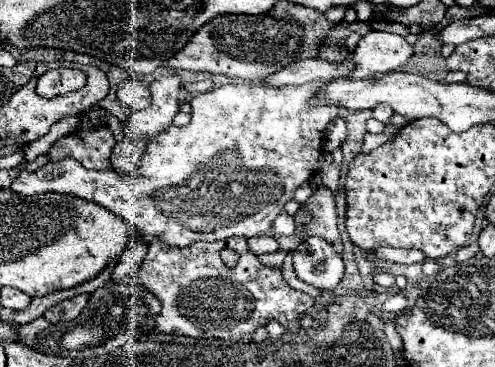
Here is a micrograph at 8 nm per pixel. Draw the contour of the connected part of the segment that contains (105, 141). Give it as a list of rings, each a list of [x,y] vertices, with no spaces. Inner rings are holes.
[[[98,126],[94,130],[82,130],[78,134],[60,138],[48,156],[52,162],[72,156],[88,170],[106,170],[114,144],[116,142],[108,126]]]

